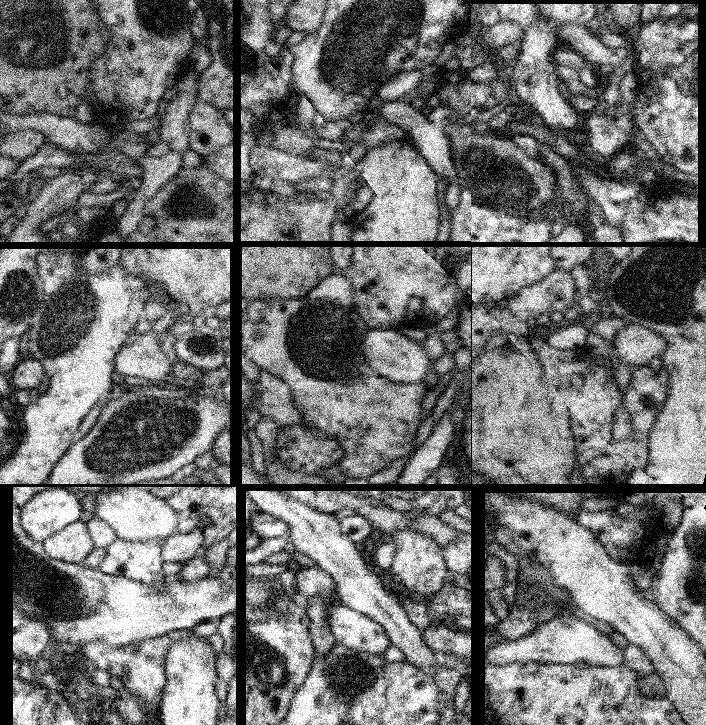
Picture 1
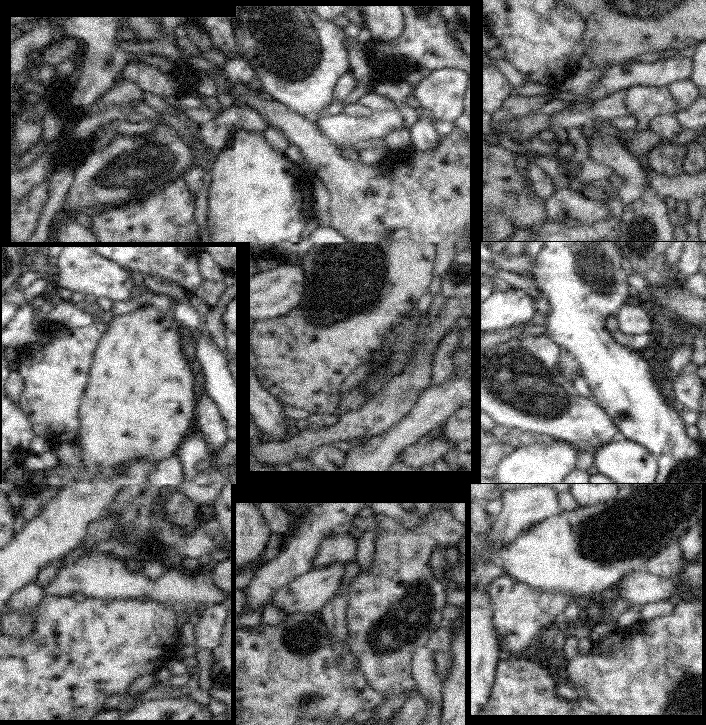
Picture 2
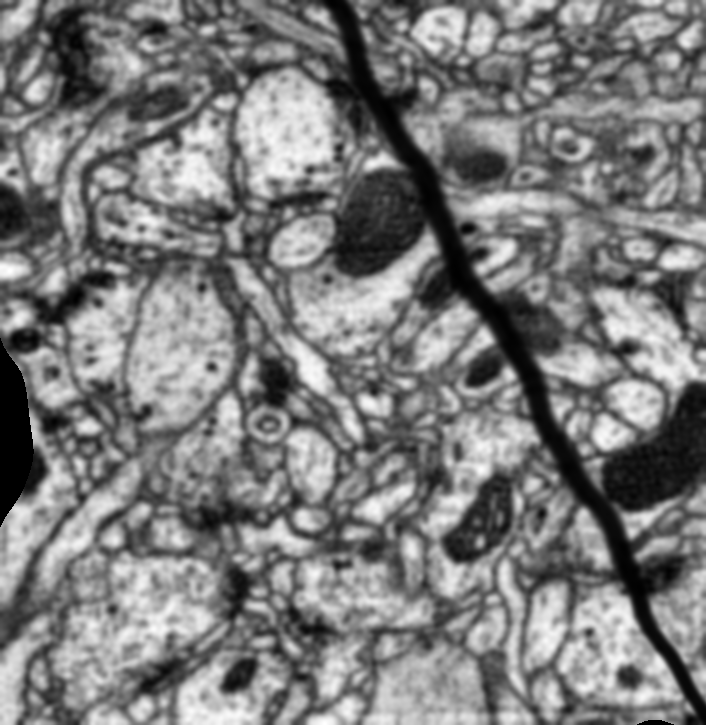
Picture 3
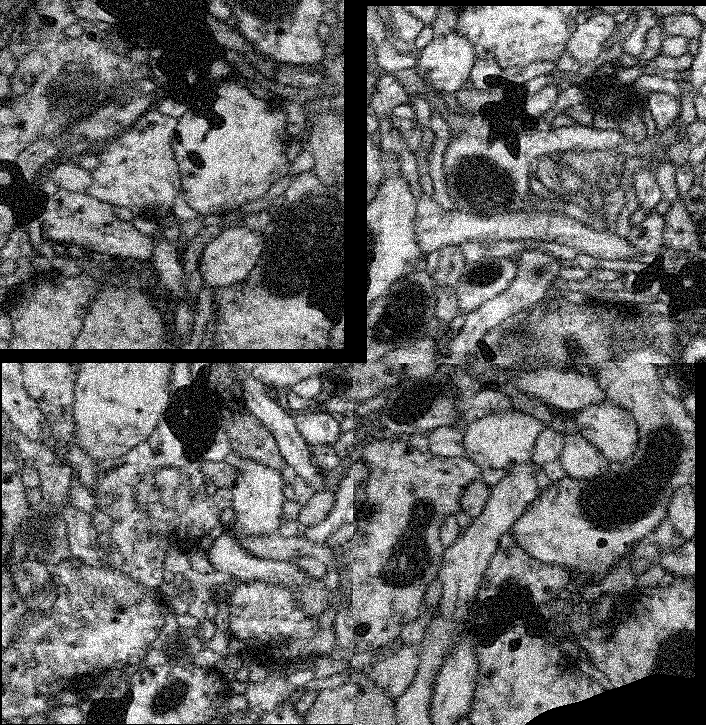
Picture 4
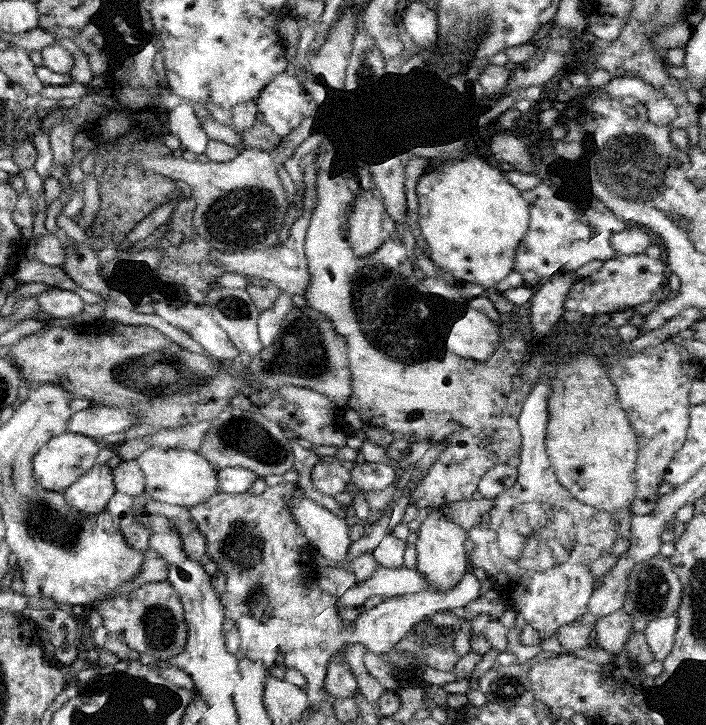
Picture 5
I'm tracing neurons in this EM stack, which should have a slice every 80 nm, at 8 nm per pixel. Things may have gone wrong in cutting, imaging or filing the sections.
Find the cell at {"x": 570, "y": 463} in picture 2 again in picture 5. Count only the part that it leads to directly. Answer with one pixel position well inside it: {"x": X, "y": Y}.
{"x": 178, "y": 478}

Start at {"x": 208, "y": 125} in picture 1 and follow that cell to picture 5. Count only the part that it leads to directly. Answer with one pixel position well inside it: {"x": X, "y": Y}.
{"x": 286, "y": 104}

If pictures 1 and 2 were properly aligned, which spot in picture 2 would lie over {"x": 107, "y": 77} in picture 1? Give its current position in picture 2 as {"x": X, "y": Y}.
{"x": 559, "y": 29}

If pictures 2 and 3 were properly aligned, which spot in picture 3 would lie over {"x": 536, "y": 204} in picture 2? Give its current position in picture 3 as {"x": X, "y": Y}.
{"x": 531, "y": 139}

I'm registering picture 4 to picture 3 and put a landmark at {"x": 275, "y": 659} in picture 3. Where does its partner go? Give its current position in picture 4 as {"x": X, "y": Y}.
{"x": 208, "y": 677}

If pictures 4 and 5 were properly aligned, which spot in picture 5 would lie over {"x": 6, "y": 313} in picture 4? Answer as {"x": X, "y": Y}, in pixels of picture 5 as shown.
{"x": 696, "y": 380}

